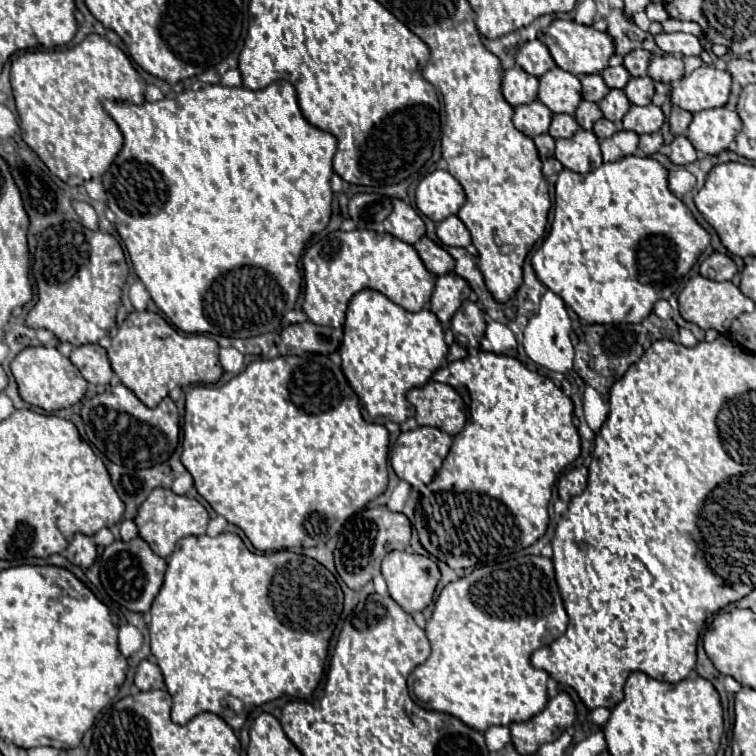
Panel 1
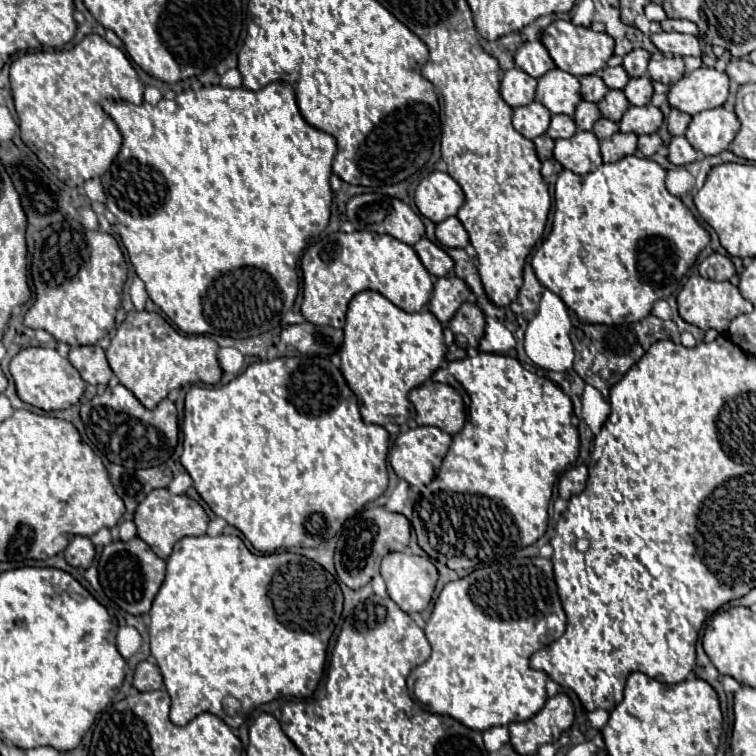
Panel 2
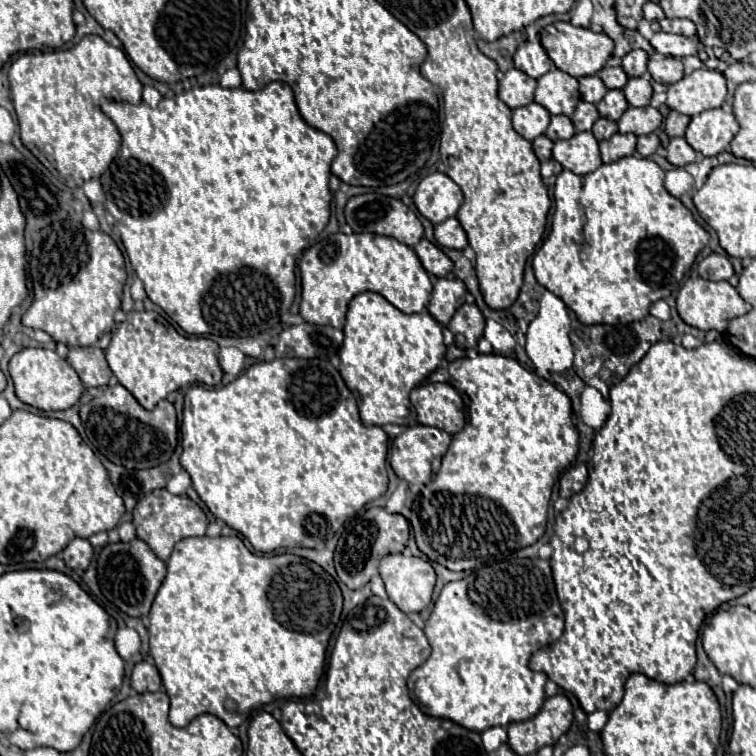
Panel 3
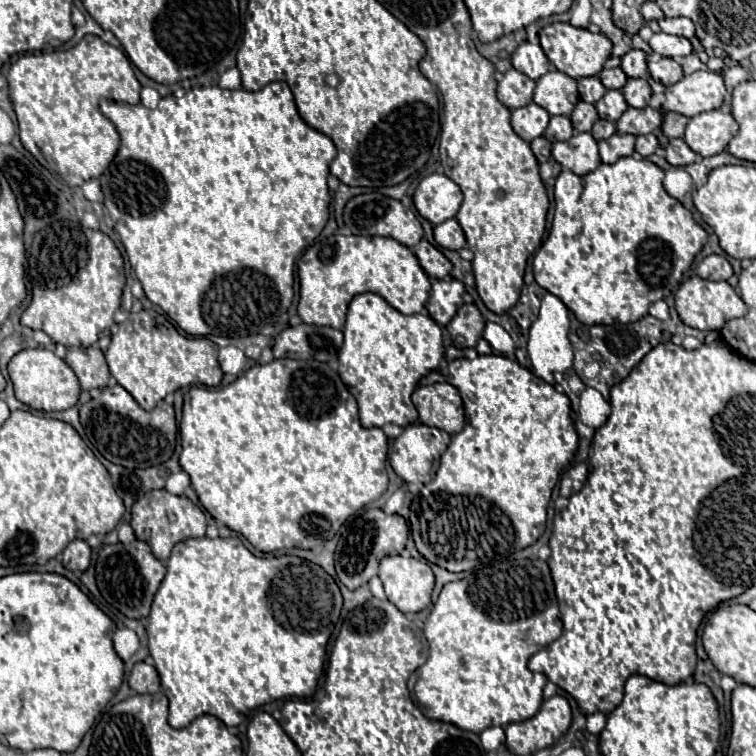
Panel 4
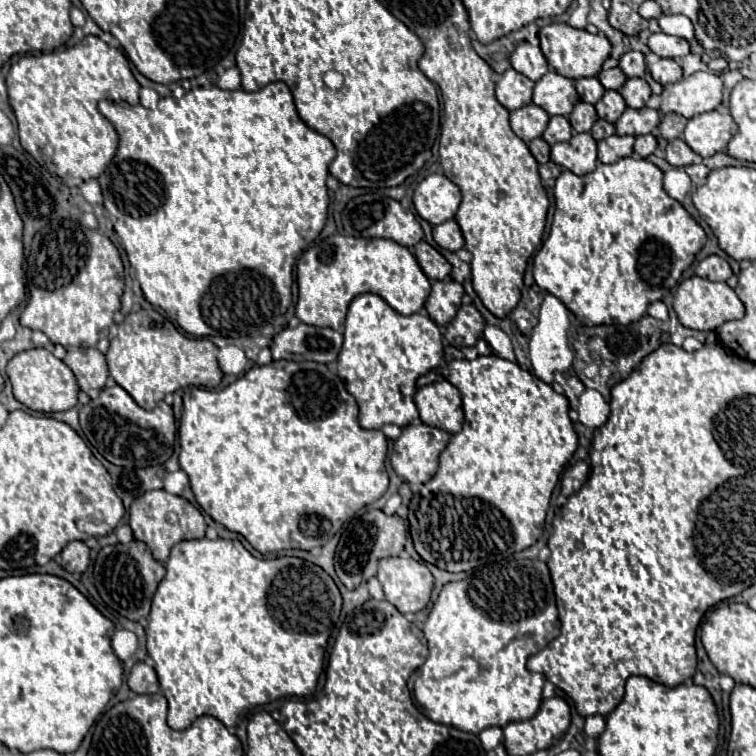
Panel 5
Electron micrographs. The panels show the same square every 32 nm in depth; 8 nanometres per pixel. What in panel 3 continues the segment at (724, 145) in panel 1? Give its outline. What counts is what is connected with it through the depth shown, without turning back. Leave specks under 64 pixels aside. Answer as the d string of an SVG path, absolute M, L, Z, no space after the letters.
M722 108L704 110L692 116L686 128L686 140L696 152L716 156L728 150L728 144L736 136L738 128L740 126L732 112L724 112Z

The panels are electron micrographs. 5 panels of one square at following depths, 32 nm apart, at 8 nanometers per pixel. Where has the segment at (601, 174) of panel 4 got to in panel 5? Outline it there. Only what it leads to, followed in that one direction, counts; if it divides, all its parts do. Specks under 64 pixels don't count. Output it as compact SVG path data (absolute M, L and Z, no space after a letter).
M620 158L614 164L598 164L598 168L590 174L584 176L576 176L570 170L564 170L558 178L556 178L556 186L554 186L554 200L556 200L556 210L554 210L554 222L550 228L550 234L546 238L546 242L542 244L542 248L538 250L538 254L534 256L534 280L540 288L544 288L546 292L554 294L556 298L562 298L562 302L566 302L566 308L574 312L574 316L586 324L586 326L598 326L598 324L630 324L636 322L638 318L642 318L648 310L648 306L656 300L662 300L664 296L672 294L682 278L682 272L694 262L694 256L698 254L698 250L706 244L706 232L702 230L702 226L684 210L684 206L670 198L666 194L666 190L662 188L662 176L664 172L654 166L652 162L644 160L644 158Z

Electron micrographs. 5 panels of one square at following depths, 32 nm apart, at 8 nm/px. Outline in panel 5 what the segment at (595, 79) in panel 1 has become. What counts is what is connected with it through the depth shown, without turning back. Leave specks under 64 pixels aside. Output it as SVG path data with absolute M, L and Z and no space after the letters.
M596 76L592 78L578 78L576 80L576 90L580 94L580 100L596 104L598 98L602 98L602 94L606 92L606 88L600 84L600 80Z

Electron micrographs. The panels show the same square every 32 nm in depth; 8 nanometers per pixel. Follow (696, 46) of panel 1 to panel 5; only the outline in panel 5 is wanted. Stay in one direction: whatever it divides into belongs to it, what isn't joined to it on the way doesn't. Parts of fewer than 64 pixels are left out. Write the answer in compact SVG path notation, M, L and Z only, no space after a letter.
M664 32L652 34L646 42L650 46L650 50L662 58L680 58L690 54L690 44L684 38L676 38L676 36L668 36Z

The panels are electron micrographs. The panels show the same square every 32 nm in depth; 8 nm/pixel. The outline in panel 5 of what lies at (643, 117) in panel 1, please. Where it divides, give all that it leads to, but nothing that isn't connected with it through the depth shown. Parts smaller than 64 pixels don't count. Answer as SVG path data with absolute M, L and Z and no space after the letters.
M628 108L616 122L616 132L630 134L630 136L640 136L640 134L650 134L658 128L660 124L660 112L652 108Z

